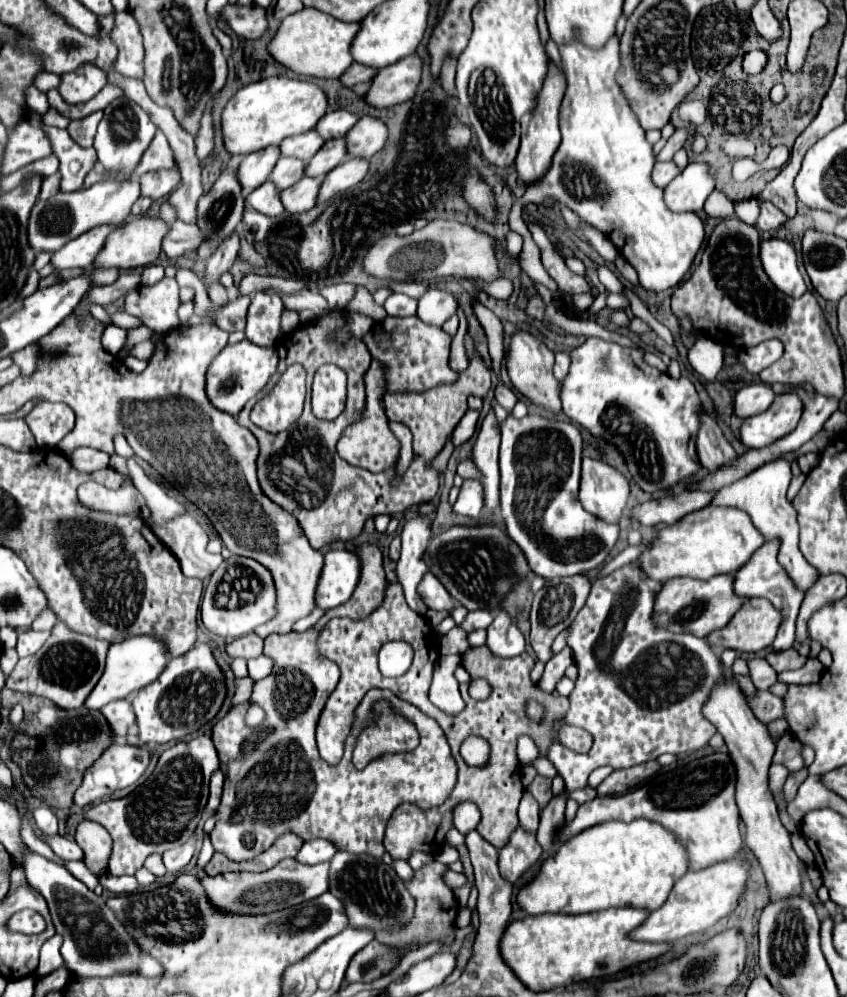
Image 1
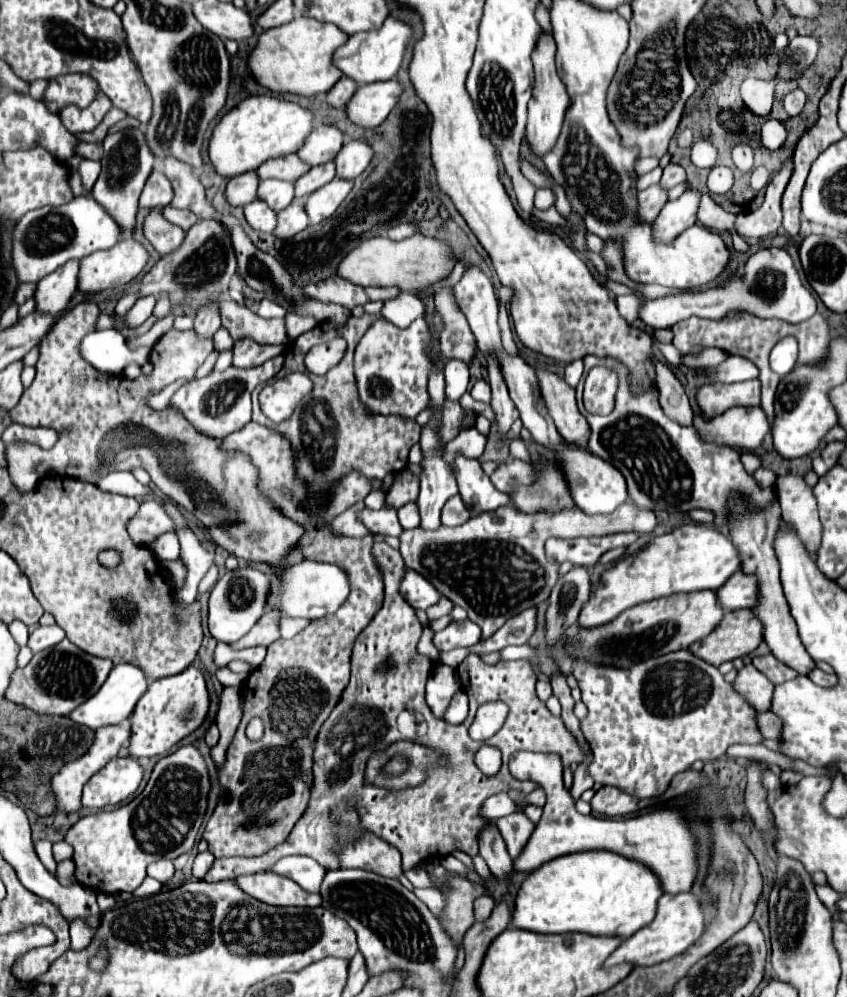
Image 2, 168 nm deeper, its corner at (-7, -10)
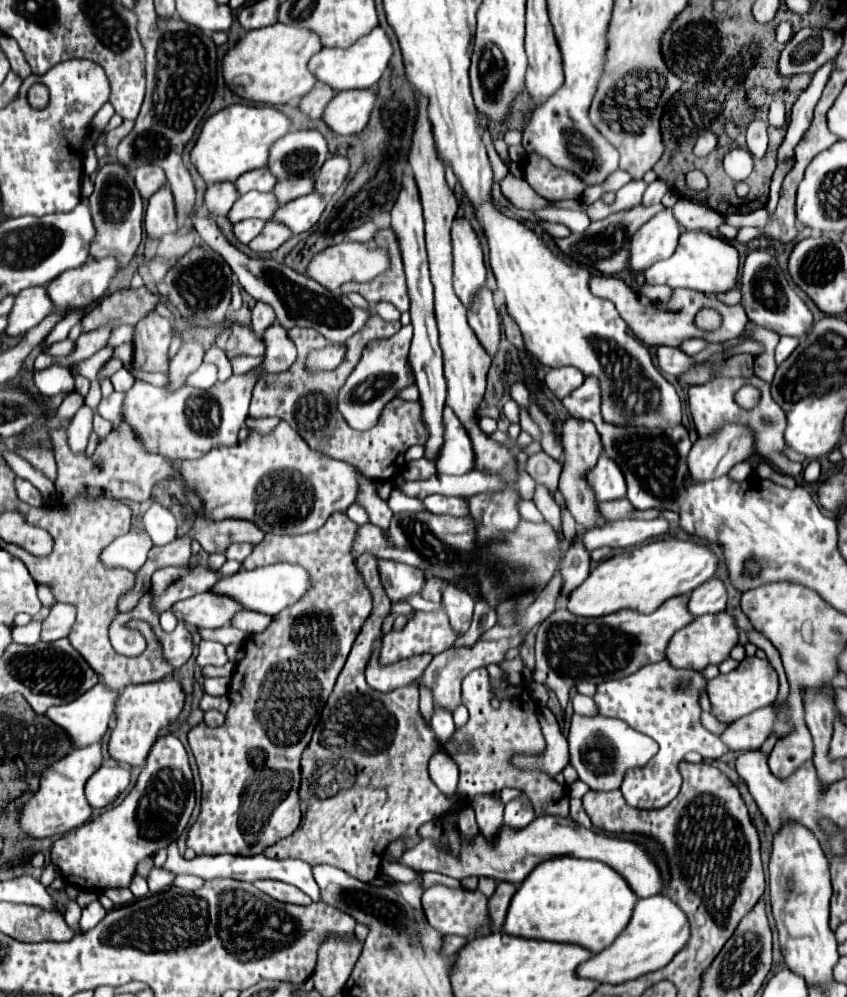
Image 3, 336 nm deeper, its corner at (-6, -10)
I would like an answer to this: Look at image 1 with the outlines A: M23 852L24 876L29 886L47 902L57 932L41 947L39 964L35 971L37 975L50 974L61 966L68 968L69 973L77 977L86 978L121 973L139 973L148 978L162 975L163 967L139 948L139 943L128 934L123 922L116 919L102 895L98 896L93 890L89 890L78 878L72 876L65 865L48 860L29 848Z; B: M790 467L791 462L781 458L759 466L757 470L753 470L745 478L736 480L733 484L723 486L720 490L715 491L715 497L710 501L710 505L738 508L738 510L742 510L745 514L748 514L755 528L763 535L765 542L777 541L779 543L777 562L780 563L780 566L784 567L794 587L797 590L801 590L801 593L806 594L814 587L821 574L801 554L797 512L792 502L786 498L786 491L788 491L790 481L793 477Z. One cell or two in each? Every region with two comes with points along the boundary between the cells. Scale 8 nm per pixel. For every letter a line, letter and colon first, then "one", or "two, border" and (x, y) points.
A: two, border (57, 934), (59, 933), (62, 937), (60, 953), (65, 965)
B: one

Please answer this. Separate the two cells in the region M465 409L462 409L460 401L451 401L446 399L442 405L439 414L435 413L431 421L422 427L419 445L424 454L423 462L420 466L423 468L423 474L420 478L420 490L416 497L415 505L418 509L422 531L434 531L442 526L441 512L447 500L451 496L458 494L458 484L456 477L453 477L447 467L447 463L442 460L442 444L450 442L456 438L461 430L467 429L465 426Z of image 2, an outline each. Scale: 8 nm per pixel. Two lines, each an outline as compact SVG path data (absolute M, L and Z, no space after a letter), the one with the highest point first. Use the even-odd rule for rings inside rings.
M446 399L439 412L440 425L438 428L438 436L440 443L447 443L461 430L467 429L465 426L465 409L462 409L460 401L451 401Z
M435 413L431 421L422 427L419 445L424 454L423 462L420 466L423 468L423 474L420 478L420 490L418 497L416 497L415 505L418 509L420 524L422 531L434 531L442 526L441 512L447 500L451 496L458 494L458 484L456 477L453 477L447 467L447 463L442 460L442 443L438 436L438 428L440 425L439 414Z

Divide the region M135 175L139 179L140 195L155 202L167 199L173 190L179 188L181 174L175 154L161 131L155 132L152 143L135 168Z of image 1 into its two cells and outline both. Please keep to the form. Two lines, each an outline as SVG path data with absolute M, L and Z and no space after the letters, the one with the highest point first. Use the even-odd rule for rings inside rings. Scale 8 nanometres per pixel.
M157 131L152 139L152 143L150 143L150 146L144 151L138 167L135 168L135 175L136 178L138 178L145 172L163 169L177 169L177 163L168 139L164 137L164 133Z
M179 169L156 170L145 172L138 177L140 183L140 195L152 198L157 202L167 199L167 196L179 188L181 174Z

